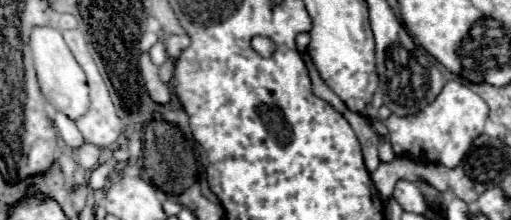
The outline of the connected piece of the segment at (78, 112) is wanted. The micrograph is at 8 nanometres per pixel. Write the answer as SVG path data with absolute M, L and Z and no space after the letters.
M48 26L44 28L34 28L30 36L30 48L32 48L32 60L36 66L38 82L42 88L42 94L46 100L60 112L64 112L70 120L78 120L84 116L90 108L90 98L88 98L88 86L86 86L86 74L74 60L70 48L66 46L62 34L58 30L52 30Z

